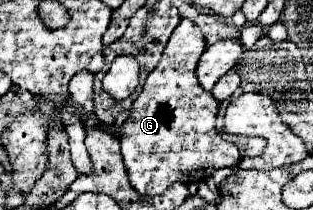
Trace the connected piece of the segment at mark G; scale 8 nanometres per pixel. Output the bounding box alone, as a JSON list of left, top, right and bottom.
[121,20,239,194]

